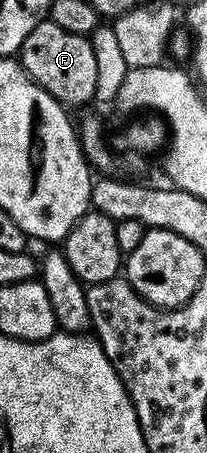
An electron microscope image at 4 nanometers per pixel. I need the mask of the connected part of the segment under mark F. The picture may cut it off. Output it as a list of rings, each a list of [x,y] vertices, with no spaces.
[[[45,19],[33,27],[33,31],[29,31],[29,39],[25,39],[21,50],[21,64],[24,71],[60,105],[72,107],[95,101],[97,60],[91,42],[86,37],[73,35],[73,31],[65,31],[57,27],[57,23]]]

